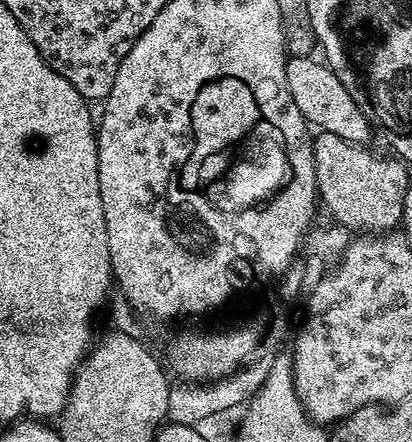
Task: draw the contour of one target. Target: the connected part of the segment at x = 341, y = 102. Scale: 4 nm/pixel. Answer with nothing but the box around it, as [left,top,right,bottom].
[286,56,372,143]

